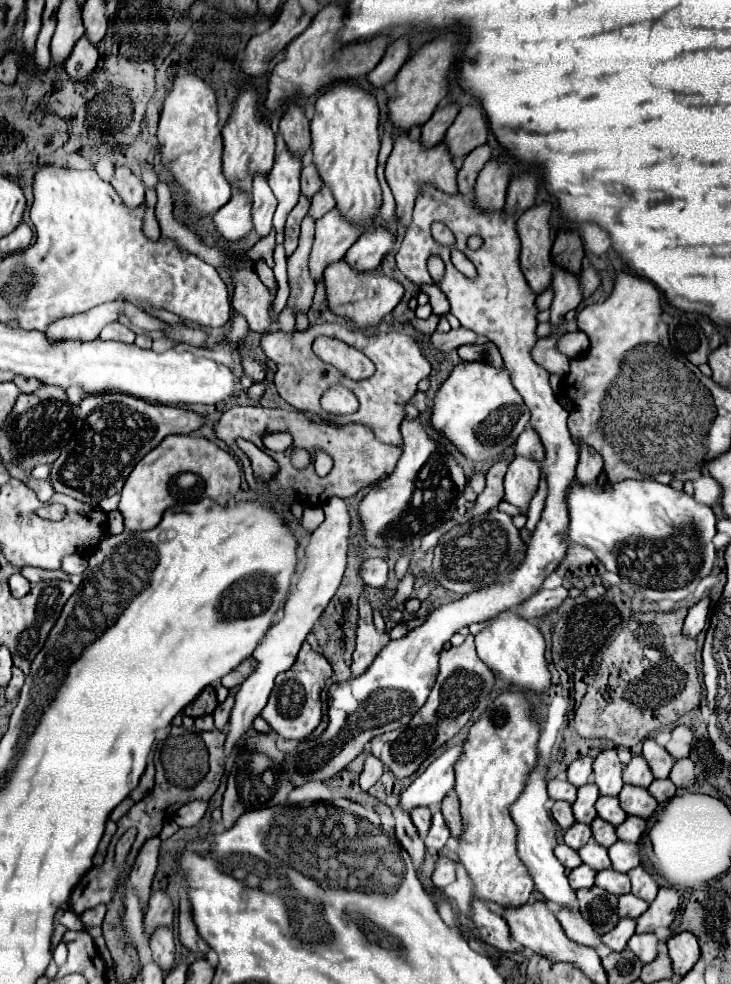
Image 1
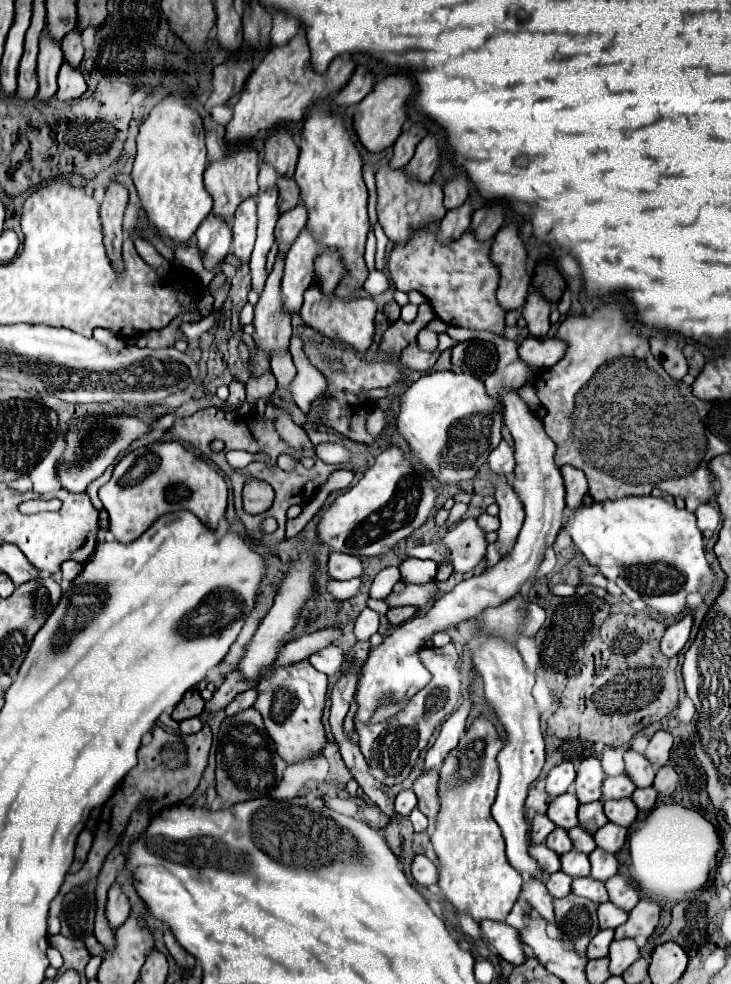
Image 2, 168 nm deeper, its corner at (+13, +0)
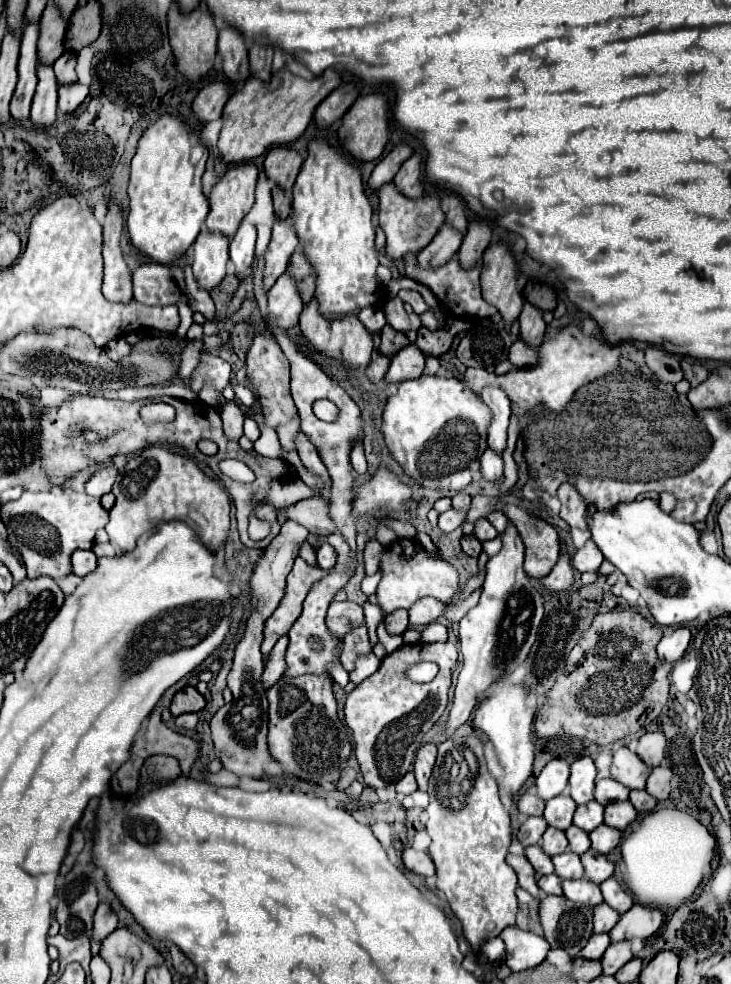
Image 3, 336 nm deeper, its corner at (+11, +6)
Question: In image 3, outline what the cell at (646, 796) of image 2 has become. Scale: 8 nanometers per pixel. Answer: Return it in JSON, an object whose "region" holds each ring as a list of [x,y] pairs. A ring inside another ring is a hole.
{"region":[[[631,790],[629,800],[639,812],[651,812],[657,806],[657,800],[647,790]]]}

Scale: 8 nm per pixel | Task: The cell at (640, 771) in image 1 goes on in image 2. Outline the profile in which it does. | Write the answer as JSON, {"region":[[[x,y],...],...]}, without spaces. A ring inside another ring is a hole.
{"region":[[[621,774],[621,776],[615,776],[615,778],[605,778],[603,780],[603,796],[601,796],[601,802],[629,798],[633,794],[633,790],[635,790],[635,786],[631,784],[631,780],[629,780],[627,774]]]}

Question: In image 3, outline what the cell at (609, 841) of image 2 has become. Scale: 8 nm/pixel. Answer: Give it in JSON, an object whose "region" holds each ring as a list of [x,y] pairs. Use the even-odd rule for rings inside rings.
{"region":[[[601,824],[599,828],[595,828],[595,830],[589,834],[589,838],[591,838],[591,848],[593,848],[593,850],[597,850],[597,852],[601,852],[601,854],[609,854],[613,848],[619,846],[619,842],[621,842],[621,832],[613,830],[611,826]]]}

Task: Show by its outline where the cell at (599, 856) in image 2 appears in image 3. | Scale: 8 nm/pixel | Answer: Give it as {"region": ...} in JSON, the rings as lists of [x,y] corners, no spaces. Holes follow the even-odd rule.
{"region":[[[589,850],[581,856],[581,862],[585,866],[585,876],[595,884],[601,884],[609,876],[613,876],[613,864],[605,854],[593,854],[593,850]]]}

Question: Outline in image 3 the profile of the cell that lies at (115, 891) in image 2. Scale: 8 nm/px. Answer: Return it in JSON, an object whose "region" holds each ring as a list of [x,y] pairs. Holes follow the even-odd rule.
{"region":[[[101,902],[97,912],[95,912],[95,924],[93,924],[93,938],[97,940],[103,940],[107,938],[109,932],[113,932],[117,928],[119,920],[117,920],[117,914],[115,910],[107,904],[107,902]]]}

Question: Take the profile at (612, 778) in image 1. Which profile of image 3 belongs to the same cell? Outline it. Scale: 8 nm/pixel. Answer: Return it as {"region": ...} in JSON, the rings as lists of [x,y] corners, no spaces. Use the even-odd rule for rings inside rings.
{"region":[[[583,756],[571,764],[569,786],[571,786],[571,798],[577,804],[587,804],[593,800],[595,776],[597,776],[597,768],[591,756]]]}

